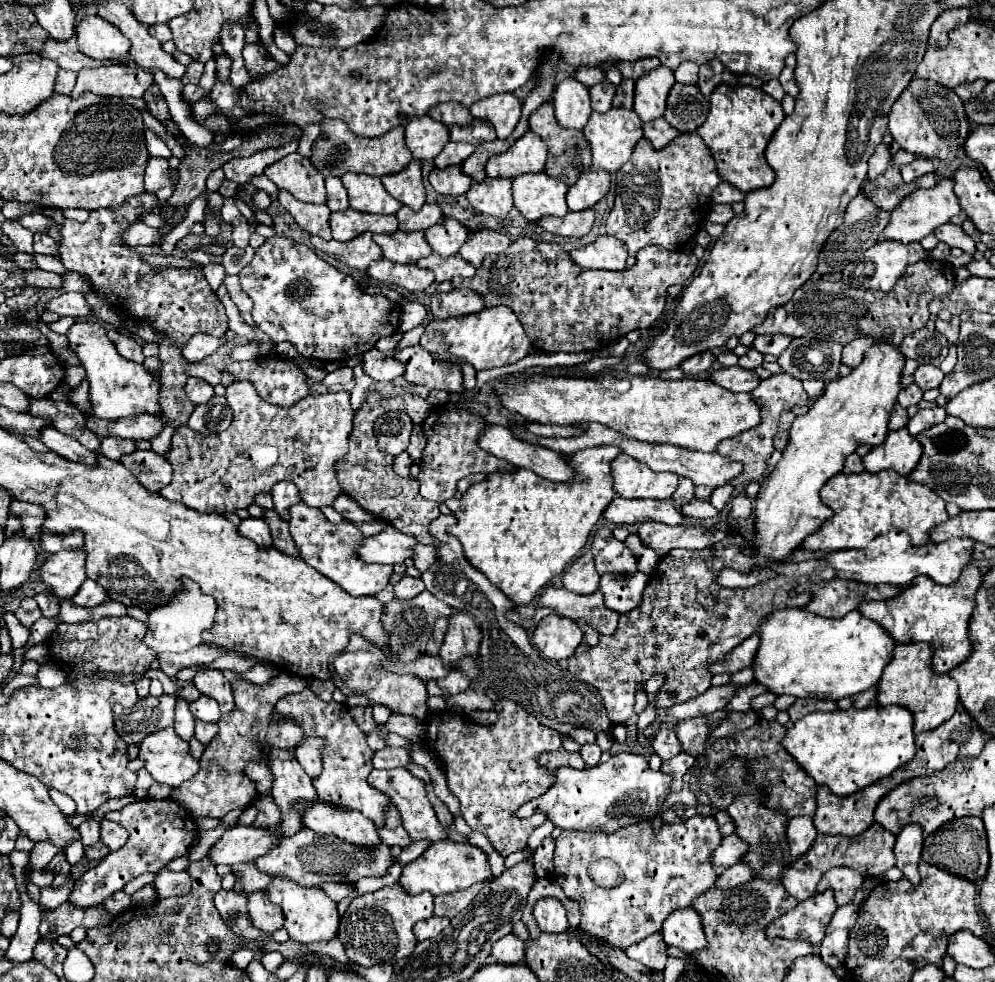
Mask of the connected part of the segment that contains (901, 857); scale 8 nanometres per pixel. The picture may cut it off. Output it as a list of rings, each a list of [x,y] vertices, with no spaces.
[[[909,824],[897,834],[897,844],[895,844],[895,856],[897,856],[897,868],[905,874],[905,878],[917,886],[921,882],[917,864],[921,860],[921,850],[923,850],[923,830],[919,824]]]

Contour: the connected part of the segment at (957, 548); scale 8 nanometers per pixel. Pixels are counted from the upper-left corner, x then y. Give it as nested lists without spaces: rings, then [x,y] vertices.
[[[889,530],[885,534],[879,534],[865,550],[841,550],[831,552],[825,556],[827,564],[835,570],[837,578],[843,580],[855,580],[863,584],[895,584],[895,586],[907,586],[911,580],[919,574],[929,576],[937,584],[949,584],[951,580],[957,580],[961,568],[965,568],[971,562],[971,550],[973,540],[945,540],[941,544],[923,544],[913,546],[909,540],[909,534],[903,530]]]

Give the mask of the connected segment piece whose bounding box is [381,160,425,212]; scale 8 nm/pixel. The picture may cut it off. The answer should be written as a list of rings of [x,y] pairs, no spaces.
[[[413,160],[405,170],[381,178],[385,190],[393,194],[401,204],[411,210],[419,210],[425,204],[425,186],[421,176],[421,160]]]

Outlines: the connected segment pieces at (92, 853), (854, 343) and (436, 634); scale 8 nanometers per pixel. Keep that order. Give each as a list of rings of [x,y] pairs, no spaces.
[[[101,842],[85,848],[85,858],[87,860],[103,860],[107,854],[109,854],[109,848],[105,844],[101,844]]]
[[[857,338],[857,340],[851,340],[851,342],[843,348],[841,364],[851,366],[851,368],[857,366],[857,364],[861,364],[863,352],[867,352],[871,346],[873,346],[873,340],[869,340],[869,338]]]
[[[447,618],[437,620],[437,624],[433,628],[433,636],[431,636],[429,644],[427,644],[427,654],[433,654],[433,656],[439,654],[439,648],[443,644],[443,638],[445,638],[445,632],[447,632],[447,624],[449,624]]]

